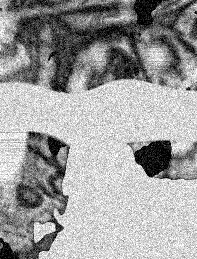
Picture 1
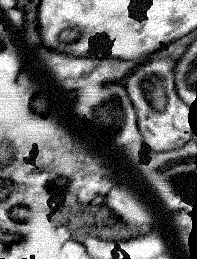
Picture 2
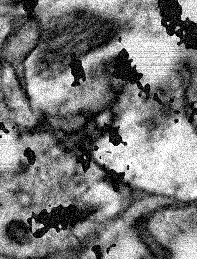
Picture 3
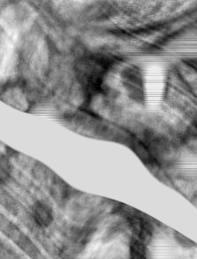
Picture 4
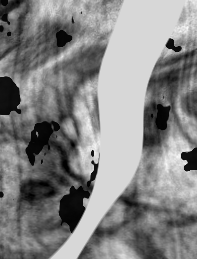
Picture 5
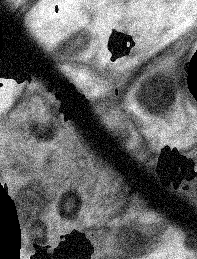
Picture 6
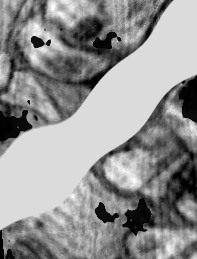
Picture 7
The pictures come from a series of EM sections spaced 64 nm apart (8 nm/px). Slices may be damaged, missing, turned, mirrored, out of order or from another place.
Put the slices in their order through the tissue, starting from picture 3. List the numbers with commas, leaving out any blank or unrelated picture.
3, 5, 1, 4, 2, 6, 7

